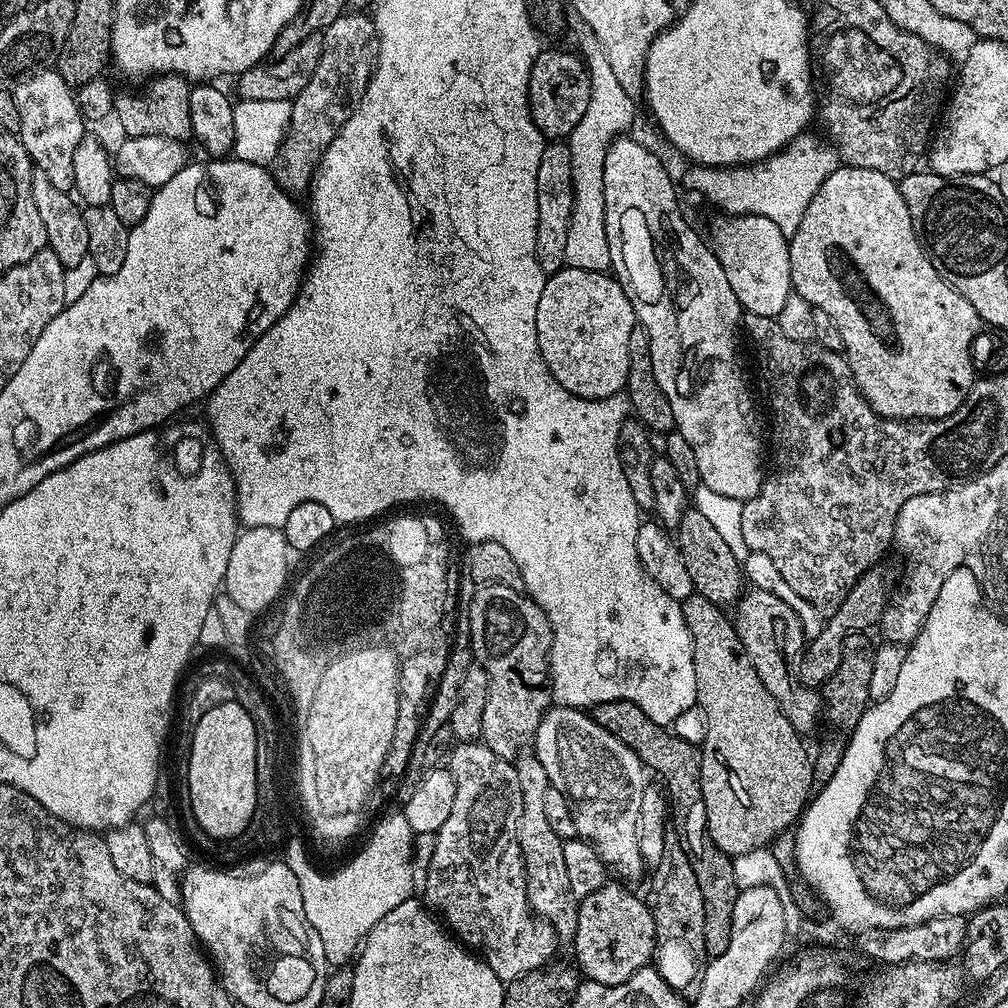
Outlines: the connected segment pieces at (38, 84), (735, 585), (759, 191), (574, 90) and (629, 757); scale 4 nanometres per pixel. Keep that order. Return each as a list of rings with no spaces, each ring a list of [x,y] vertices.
[[[36,70],[25,75],[12,92],[20,119],[18,139],[28,151],[33,165],[50,178],[51,185],[71,193],[74,184],[74,150],[78,150],[78,142],[82,142],[86,134],[86,116],[73,85],[64,81],[58,71],[44,71]]]
[[[694,507],[682,514],[682,522],[674,529],[674,539],[680,547],[690,582],[699,595],[710,598],[710,602],[721,606],[735,605],[742,595],[746,581],[741,561],[737,560],[726,546],[725,539],[714,530],[713,523]]]
[[[808,130],[801,132],[781,152],[751,166],[689,167],[684,176],[684,188],[705,196],[710,203],[725,208],[725,213],[733,216],[770,218],[784,236],[791,238],[794,230],[798,230],[798,222],[802,222],[802,214],[806,214],[806,206],[810,206],[810,198],[818,194],[818,186],[822,186],[822,182],[826,182],[826,178],[830,178],[830,174],[834,174],[834,170],[842,164],[835,144],[823,135],[811,136],[810,133]]]
[[[542,50],[530,70],[528,79],[528,109],[534,126],[552,142],[560,142],[569,136],[582,122],[586,106],[590,106],[590,74],[588,65],[575,51],[548,52]]]
[[[552,706],[545,712],[536,731],[534,755],[538,762],[542,762],[549,781],[567,792],[576,813],[577,833],[596,849],[600,861],[611,871],[613,868],[621,876],[621,881],[638,879],[640,871],[646,868],[639,848],[642,794],[650,784],[645,761],[634,750],[627,748],[613,729],[598,726],[587,711],[567,706]]]

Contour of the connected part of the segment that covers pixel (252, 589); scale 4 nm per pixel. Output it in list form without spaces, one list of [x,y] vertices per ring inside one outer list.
[[[270,526],[244,528],[230,550],[230,562],[226,562],[226,574],[222,585],[223,595],[234,598],[242,610],[253,614],[264,612],[272,603],[285,595],[290,584],[288,578],[288,556],[290,549],[283,531]]]

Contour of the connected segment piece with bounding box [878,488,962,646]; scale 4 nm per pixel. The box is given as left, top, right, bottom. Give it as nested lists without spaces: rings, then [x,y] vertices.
[[[956,488],[946,492],[923,492],[910,498],[910,502],[902,502],[892,539],[894,548],[904,559],[904,581],[897,588],[895,585],[880,616],[878,628],[884,631],[885,641],[901,646],[911,644],[922,630],[926,614],[930,614],[938,590],[942,590],[942,582],[946,582],[954,569],[961,567],[962,549],[956,545],[955,512]]]

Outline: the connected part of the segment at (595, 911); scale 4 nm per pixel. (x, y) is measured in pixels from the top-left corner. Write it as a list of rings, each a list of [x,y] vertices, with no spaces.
[[[612,882],[605,883],[603,888],[594,890],[589,896],[585,896],[579,901],[576,910],[578,922],[576,923],[574,937],[577,960],[575,963],[578,965],[579,971],[587,979],[605,984],[611,988],[626,982],[638,970],[649,967],[656,955],[656,935],[654,934],[654,918],[652,917],[651,908],[641,897],[639,900],[634,893],[619,888],[619,886],[624,886],[619,883],[616,884],[612,884]]]

